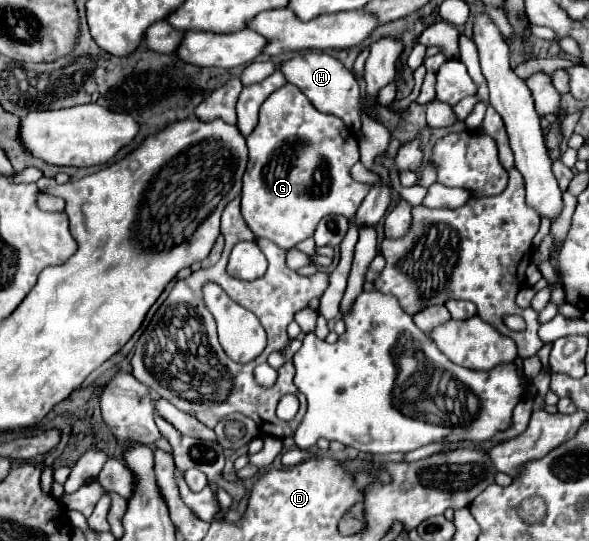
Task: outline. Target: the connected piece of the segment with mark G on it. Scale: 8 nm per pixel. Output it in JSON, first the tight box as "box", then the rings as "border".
{"box":[241,84,369,322],"border":[[[287,84],[263,102],[259,124],[247,138],[247,148],[249,162],[243,174],[241,212],[259,238],[269,238],[283,250],[289,250],[311,236],[321,218],[339,214],[348,220],[349,228],[340,244],[339,263],[319,300],[319,314],[331,322],[339,314],[339,302],[345,292],[353,248],[357,244],[353,218],[369,190],[369,186],[355,182],[349,174],[351,166],[359,160],[357,138],[339,118],[319,112],[295,84]]]}

